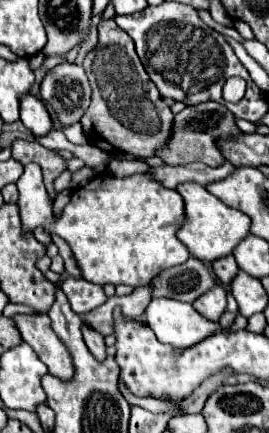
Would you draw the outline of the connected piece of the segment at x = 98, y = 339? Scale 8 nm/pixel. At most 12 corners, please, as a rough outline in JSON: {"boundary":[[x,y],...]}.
{"boundary":[[83,328],[83,338],[93,358],[107,358],[103,336]]}

